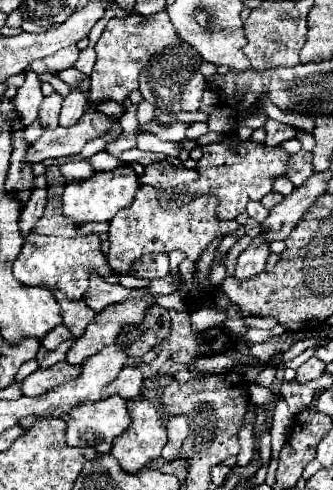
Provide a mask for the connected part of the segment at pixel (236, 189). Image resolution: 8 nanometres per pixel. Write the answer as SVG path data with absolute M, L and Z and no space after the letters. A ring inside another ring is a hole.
M235 135L223 143L211 143L203 147L203 157L199 159L199 177L197 183L187 187L177 187L177 193L185 195L203 195L213 193L219 197L217 217L221 219L235 219L239 213L245 211L247 201L259 201L267 193L271 193L271 181L277 175L285 175L285 157L279 147L265 147L255 141L239 141ZM219 177L223 179L223 189L219 189Z

